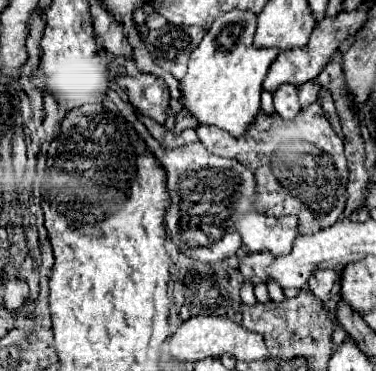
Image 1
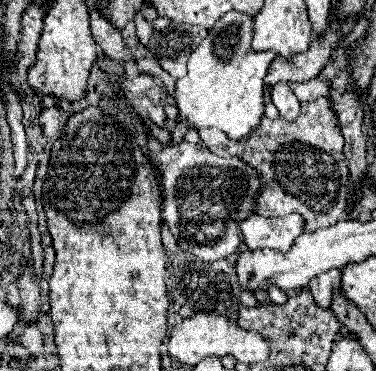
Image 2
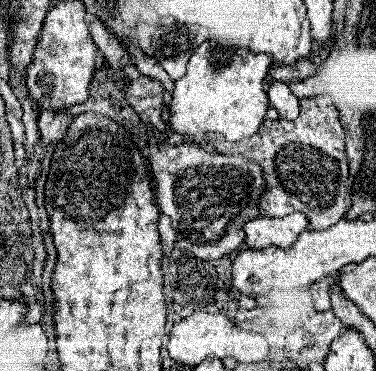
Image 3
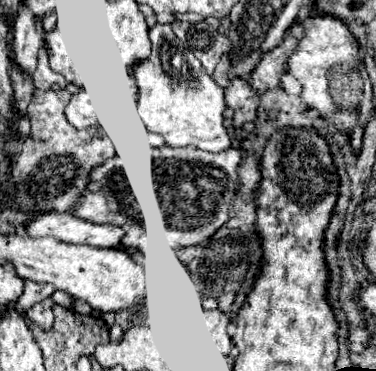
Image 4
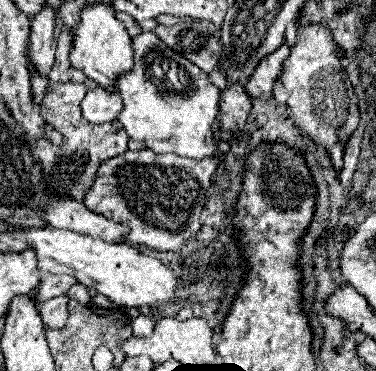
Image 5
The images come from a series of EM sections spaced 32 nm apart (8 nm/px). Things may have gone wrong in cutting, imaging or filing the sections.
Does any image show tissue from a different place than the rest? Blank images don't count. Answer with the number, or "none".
none

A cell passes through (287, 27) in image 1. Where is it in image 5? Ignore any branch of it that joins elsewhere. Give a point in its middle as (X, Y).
(103, 51)

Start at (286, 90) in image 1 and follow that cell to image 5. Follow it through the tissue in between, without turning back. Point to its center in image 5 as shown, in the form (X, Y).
(101, 106)

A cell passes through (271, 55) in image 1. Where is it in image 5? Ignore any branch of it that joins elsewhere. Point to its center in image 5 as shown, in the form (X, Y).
(170, 105)

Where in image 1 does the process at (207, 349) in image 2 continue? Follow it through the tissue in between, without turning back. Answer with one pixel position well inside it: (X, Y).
(207, 336)

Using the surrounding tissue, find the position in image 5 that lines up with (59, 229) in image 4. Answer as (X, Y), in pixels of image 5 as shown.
(80, 221)

